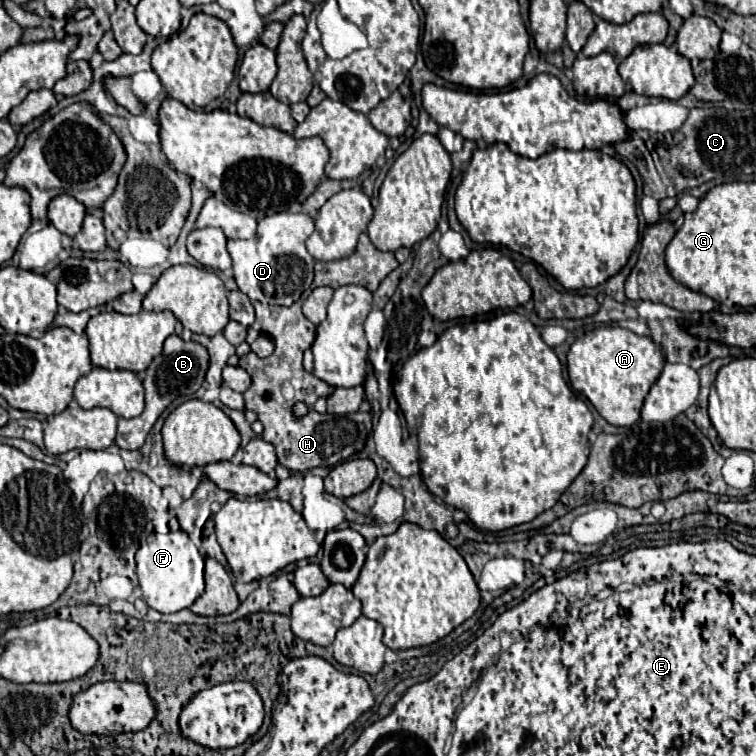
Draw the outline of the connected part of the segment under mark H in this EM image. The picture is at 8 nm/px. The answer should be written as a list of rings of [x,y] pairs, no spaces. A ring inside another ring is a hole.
[[[301,301],[291,307],[269,307],[263,303],[255,303],[255,313],[255,325],[259,325],[259,329],[267,333],[275,343],[275,351],[267,359],[259,359],[255,353],[249,353],[239,359],[239,365],[251,375],[253,381],[251,387],[243,393],[243,397],[245,407],[255,411],[265,427],[261,437],[275,445],[279,463],[289,471],[335,467],[337,463],[351,459],[365,447],[365,441],[371,433],[371,413],[357,411],[349,415],[319,415],[313,409],[313,403],[319,397],[331,395],[333,387],[307,373],[301,365],[303,351],[313,345],[313,339],[317,335],[317,327],[301,313]],[[295,403],[305,403],[309,409],[307,415],[295,417]]]

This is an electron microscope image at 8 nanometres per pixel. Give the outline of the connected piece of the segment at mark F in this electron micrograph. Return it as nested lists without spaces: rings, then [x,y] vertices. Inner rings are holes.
[[[171,531],[165,535],[153,533],[147,543],[135,555],[137,559],[137,577],[143,591],[145,603],[161,613],[177,613],[185,607],[191,607],[195,599],[203,593],[203,557],[199,549],[191,543],[189,535],[183,531]]]

